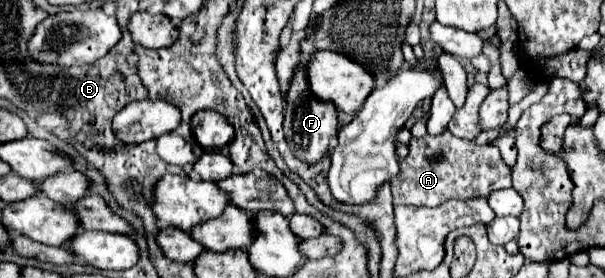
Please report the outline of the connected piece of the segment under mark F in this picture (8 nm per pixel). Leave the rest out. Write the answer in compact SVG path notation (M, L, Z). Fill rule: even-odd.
M300 62L294 78L290 82L286 94L286 112L284 112L284 132L290 144L290 150L302 162L318 162L330 150L330 138L336 134L338 124L338 110L330 100L318 100L310 92L310 84L306 78L306 62Z

